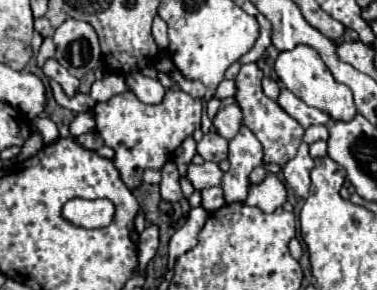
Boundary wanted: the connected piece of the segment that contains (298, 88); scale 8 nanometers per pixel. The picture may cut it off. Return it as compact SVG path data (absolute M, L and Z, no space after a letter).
M298 45L292 51L282 51L276 57L274 69L276 69L278 79L286 85L286 89L290 89L306 105L328 113L334 121L348 121L348 119L352 119L352 115L356 115L356 105L352 101L352 91L332 77L330 69L324 65L324 61L320 59L316 49L312 49L308 45Z

